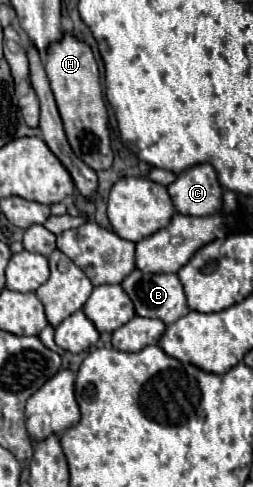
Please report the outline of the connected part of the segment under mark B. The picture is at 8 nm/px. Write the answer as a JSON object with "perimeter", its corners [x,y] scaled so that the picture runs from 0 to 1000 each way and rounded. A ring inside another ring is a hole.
{"perimeter":[[[526,554],[478,583],[549,649],[628,653],[668,669],[747,641],[700,563],[565,563]]]}

